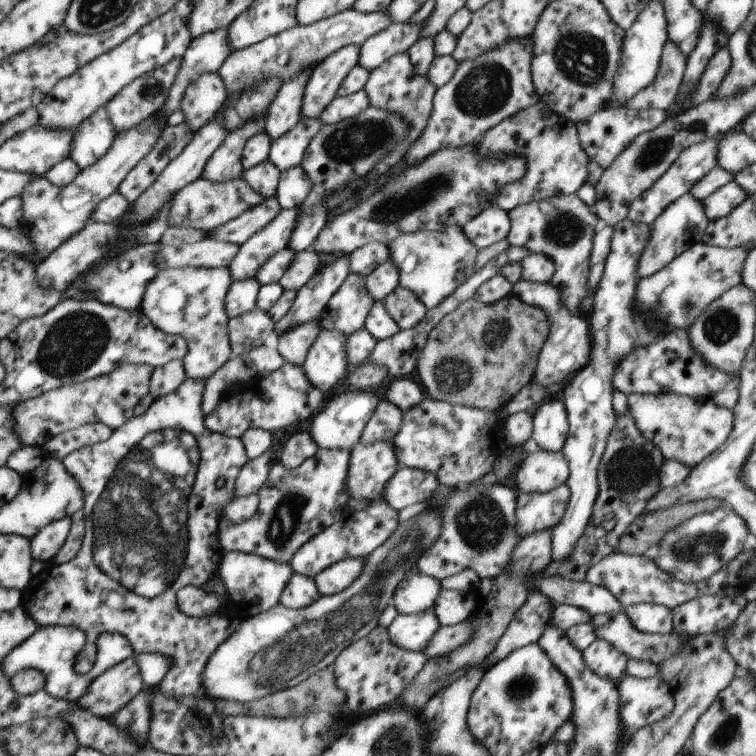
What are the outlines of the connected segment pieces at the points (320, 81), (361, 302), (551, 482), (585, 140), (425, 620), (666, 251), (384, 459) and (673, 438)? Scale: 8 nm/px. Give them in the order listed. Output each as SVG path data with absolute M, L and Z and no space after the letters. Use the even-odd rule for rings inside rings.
M360 45L344 46L313 68L308 84L304 88L304 98L300 108L302 119L319 120L326 106L336 98L348 72L360 63L360 51Z
M350 272L340 289L328 300L324 313L320 314L320 327L349 336L364 327L374 304L366 277Z
M536 448L528 452L524 464L516 470L518 493L549 492L565 485L569 478L569 465L562 452Z
M622 106L622 108L618 108L618 110L610 108L610 110L596 112L574 127L578 132L580 144L589 159L596 162L600 168L606 169L610 167L610 164L614 162L614 158L616 158L634 138L638 138L642 132L654 130L654 128L660 126L666 118L669 118L666 111L655 109L630 110Z
M428 608L425 612L411 616L398 614L387 632L390 641L402 650L410 652L424 652L428 648L428 642L438 632L442 624L438 622L434 608Z
M687 193L673 204L670 204L650 227L650 240L648 240L644 252L638 260L640 264L638 264L636 276L638 278L652 276L652 274L659 272L670 262L673 262L680 254L686 252L690 246L702 241L704 230L706 230L709 222L706 210L704 210L704 202L699 202L692 194Z
M392 441L358 442L350 449L348 492L354 500L373 500L383 495L386 484L399 469Z
M630 394L630 414L646 440L650 440L662 456L678 460L694 469L706 456L716 452L732 432L733 410L716 406L712 396L690 398L678 394Z

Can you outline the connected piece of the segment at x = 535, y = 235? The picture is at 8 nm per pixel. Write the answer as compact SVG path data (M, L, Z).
M576 193L520 204L508 211L511 223L507 240L509 245L523 248L529 253L544 254L554 262L554 274L548 280L558 290L557 302L568 312L580 313L580 304L590 294L588 270L594 234L601 221L593 208L587 206Z

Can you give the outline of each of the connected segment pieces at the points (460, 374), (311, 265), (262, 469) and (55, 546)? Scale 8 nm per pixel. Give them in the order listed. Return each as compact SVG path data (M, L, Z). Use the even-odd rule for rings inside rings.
M517 295L504 296L493 304L482 304L475 299L462 302L432 328L415 372L419 375L424 392L428 392L432 399L498 412L532 381L538 352L550 331L549 324L550 318L544 309L526 304Z
M313 250L296 252L290 268L284 272L279 284L283 290L300 291L321 268L320 256Z
M270 449L254 460L248 459L236 478L233 498L259 493L273 464L273 452Z
M72 518L58 519L50 522L48 526L42 528L32 540L33 560L39 559L50 564L50 561L60 551L72 528Z

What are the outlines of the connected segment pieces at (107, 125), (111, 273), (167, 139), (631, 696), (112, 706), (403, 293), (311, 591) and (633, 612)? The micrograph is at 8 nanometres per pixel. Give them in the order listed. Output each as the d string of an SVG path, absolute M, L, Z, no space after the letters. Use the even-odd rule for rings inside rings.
M105 106L86 118L75 130L69 158L80 170L96 164L110 150L117 132L106 114Z
M154 242L154 244L142 244L142 246L122 252L114 256L110 262L102 264L98 270L85 271L80 274L70 286L80 288L84 294L90 295L90 292L94 292L94 299L103 304L112 304L112 306L128 311L138 310L142 304L142 296L146 292L146 286L161 271L161 268L156 266L156 250L161 250L158 246L160 244Z
M182 123L179 126L167 126L160 132L160 138L145 159L138 162L133 171L128 172L120 184L118 192L134 203L160 176L162 170L170 164L193 138L192 130Z
M625 675L616 684L620 700L620 722L630 728L643 728L669 716L674 710L670 688L658 676L635 678Z
M133 653L100 674L76 704L88 708L94 716L106 719L106 716L116 714L132 698L136 698L144 686L140 668L136 664L136 654Z
M397 287L382 302L401 330L414 328L425 318L427 312L426 306L410 290L403 287Z
M294 573L288 580L286 588L282 590L279 605L292 609L305 608L318 598L321 598L321 595L314 579Z
M643 603L623 610L631 624L644 634L664 636L673 633L673 613L666 606Z

